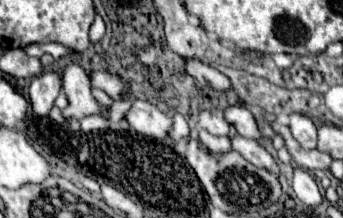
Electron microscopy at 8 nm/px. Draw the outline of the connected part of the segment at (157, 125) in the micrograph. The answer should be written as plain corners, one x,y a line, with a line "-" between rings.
132,100
132,106
124,118
138,134
156,140
162,140
164,132
172,128
172,118
146,100

